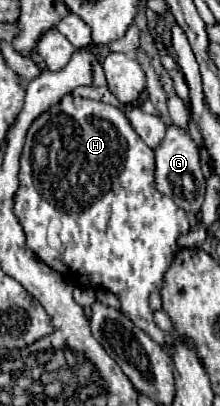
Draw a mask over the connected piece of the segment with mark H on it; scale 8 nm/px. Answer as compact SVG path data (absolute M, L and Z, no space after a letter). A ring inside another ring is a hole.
M66 95L30 125L24 155L20 157L16 217L24 227L28 247L46 265L64 275L74 287L112 291L122 305L122 313L166 349L168 335L154 323L148 297L162 289L164 273L178 251L178 237L188 233L190 227L186 213L170 197L158 193L154 185L154 151L138 137L122 109Z

